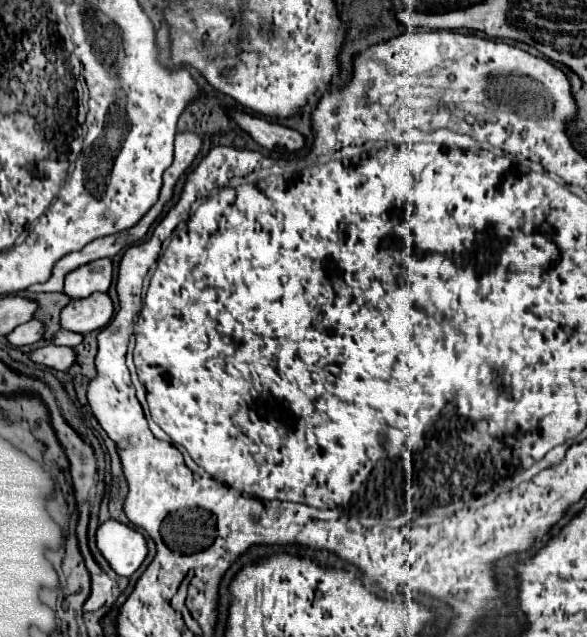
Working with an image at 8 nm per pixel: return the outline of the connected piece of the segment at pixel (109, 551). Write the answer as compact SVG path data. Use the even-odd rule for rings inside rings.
M115 519L99 525L97 549L121 577L131 577L147 557L147 543L143 535Z

